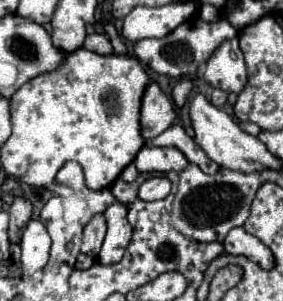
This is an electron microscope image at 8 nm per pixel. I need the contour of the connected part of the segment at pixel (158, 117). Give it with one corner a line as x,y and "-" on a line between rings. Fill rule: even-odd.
149,83
143,95
143,107
141,107
141,129
145,139
153,139
161,135
165,129
169,129
175,121
175,105
169,101
169,97
159,89
157,83

